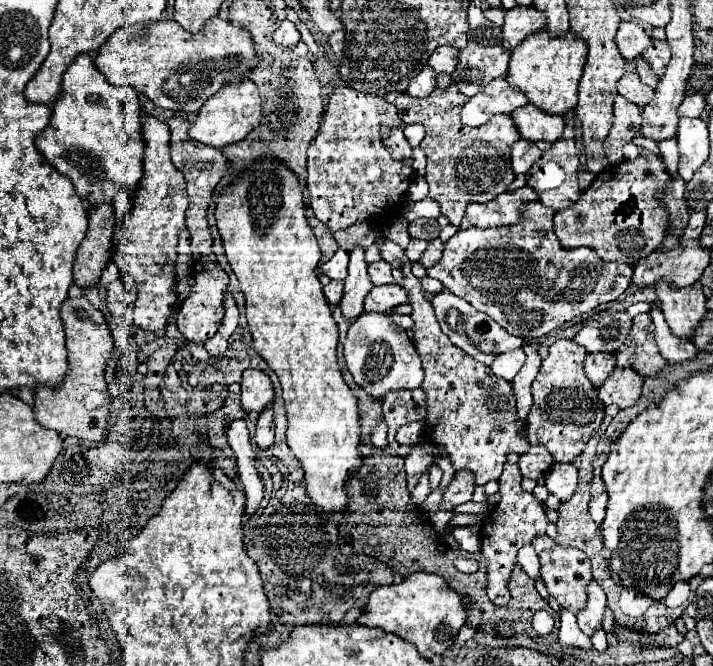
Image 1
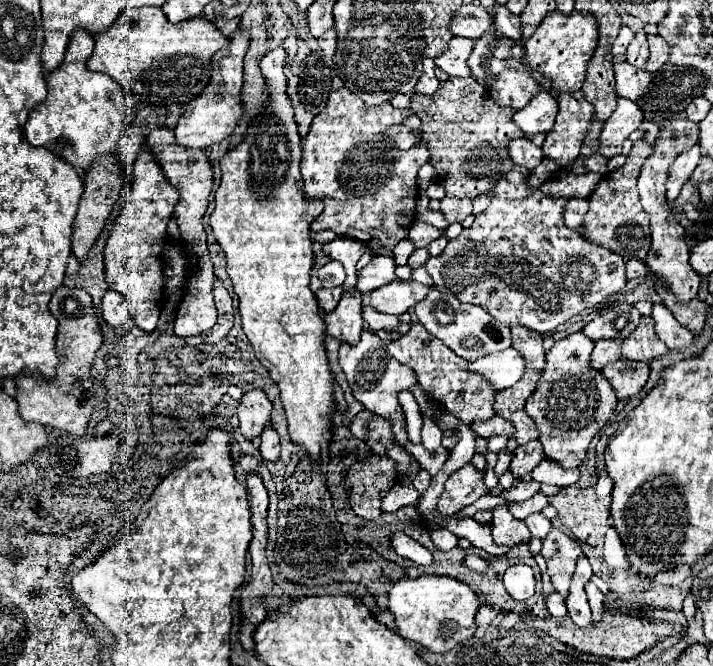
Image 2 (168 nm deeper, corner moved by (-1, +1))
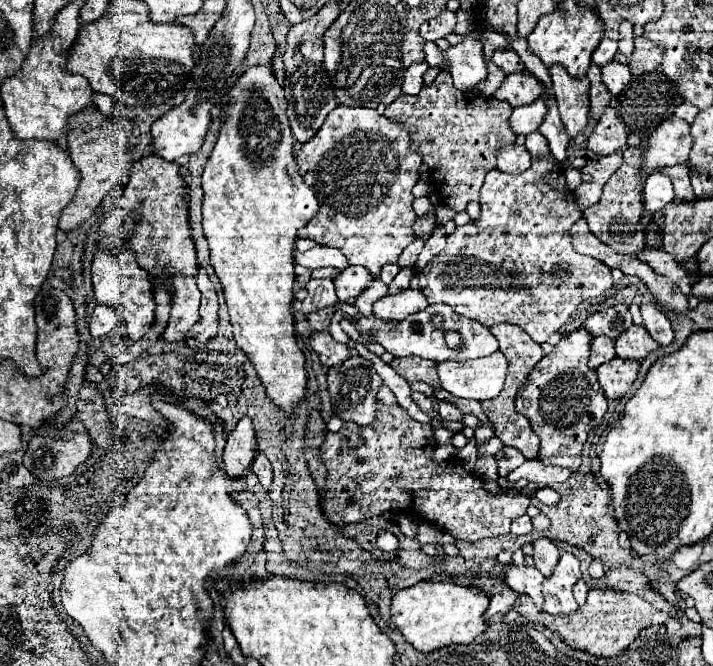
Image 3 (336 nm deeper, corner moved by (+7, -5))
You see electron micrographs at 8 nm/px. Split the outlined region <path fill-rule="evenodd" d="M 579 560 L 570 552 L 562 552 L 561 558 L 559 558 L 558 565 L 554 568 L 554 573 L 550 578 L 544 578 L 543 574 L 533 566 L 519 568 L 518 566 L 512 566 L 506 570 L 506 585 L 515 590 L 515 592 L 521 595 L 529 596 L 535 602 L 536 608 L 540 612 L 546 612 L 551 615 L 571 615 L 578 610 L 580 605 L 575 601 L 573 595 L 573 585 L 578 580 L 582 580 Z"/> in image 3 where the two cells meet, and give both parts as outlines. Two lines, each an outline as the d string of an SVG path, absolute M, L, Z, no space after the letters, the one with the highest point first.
M562 552L550 578L545 578L542 592L544 612L551 615L571 615L580 605L575 601L573 585L582 580L579 560L570 552Z
M513 565L512 568L506 570L506 585L521 595L527 594L529 598L533 599L540 612L544 611L545 604L542 592L544 580L543 574L533 566L519 568Z

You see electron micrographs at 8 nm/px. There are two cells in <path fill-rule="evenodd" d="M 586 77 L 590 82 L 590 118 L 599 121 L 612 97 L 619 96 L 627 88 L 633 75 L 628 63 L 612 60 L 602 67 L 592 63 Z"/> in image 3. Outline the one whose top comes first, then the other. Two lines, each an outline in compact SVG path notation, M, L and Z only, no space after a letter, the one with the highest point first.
M612 60L601 67L602 79L612 97L617 97L632 80L632 72L628 63Z
M592 63L586 74L590 82L589 99L590 99L590 118L599 121L603 110L611 104L612 94L603 83L601 67Z

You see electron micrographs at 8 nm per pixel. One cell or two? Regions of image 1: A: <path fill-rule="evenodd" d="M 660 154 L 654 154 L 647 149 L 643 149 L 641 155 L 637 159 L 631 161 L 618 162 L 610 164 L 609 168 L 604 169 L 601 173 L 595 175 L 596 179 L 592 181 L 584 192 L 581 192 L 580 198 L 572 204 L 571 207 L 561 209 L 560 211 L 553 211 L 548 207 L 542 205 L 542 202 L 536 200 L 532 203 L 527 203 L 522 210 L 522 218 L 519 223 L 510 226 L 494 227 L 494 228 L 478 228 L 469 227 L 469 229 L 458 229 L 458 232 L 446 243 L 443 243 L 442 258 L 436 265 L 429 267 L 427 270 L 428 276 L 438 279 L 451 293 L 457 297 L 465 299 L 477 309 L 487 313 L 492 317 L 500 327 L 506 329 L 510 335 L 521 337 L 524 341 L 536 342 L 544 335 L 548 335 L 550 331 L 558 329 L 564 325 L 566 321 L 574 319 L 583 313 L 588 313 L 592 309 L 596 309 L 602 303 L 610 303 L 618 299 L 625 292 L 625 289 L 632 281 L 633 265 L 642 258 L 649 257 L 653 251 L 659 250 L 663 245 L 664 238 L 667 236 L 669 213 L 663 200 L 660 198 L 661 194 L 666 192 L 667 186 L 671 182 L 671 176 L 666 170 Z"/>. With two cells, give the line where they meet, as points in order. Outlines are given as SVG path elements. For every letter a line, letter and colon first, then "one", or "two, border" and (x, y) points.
A: two, border (555, 211), (552, 226), (559, 241), (567, 248), (589, 246), (603, 260), (632, 266)

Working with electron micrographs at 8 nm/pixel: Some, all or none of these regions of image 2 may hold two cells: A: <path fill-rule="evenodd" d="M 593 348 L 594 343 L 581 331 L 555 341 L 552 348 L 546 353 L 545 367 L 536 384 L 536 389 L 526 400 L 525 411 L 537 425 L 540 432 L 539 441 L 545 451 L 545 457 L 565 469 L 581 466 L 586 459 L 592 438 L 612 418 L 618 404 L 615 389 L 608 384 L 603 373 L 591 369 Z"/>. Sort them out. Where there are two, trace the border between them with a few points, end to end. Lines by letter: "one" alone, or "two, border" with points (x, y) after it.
A: one

